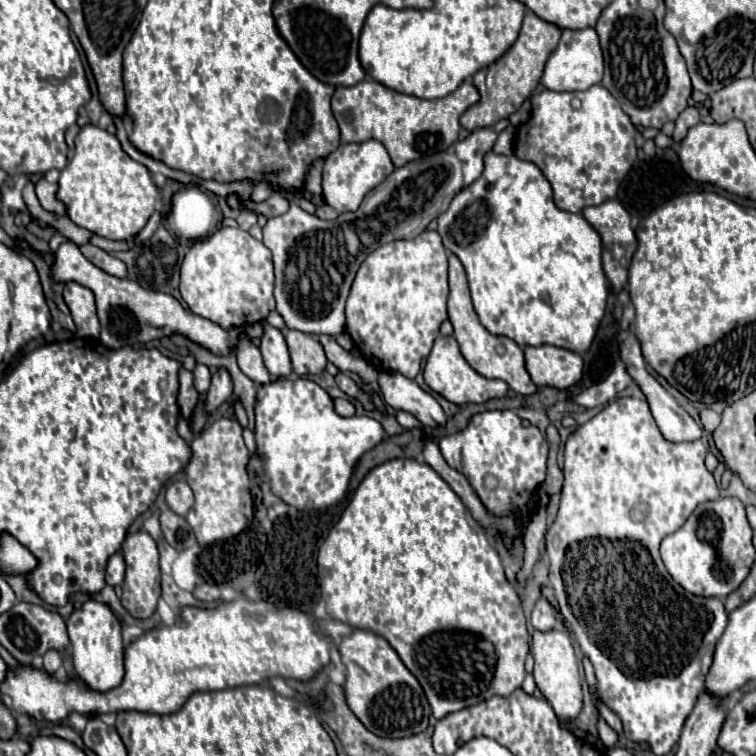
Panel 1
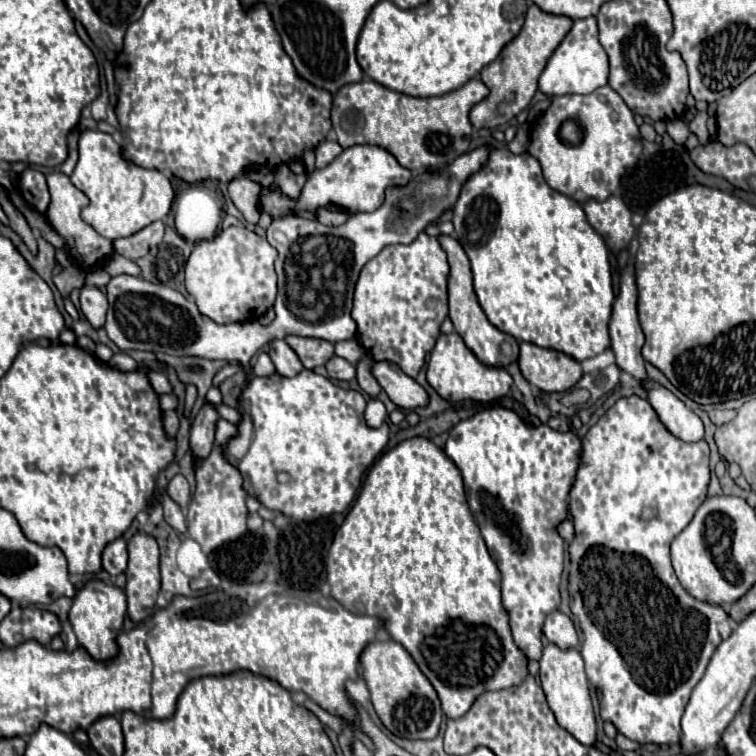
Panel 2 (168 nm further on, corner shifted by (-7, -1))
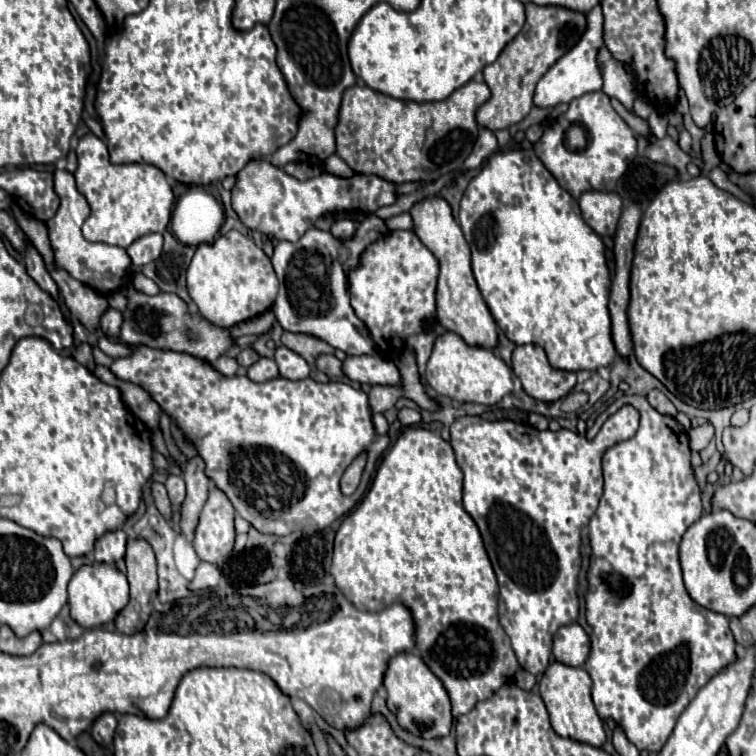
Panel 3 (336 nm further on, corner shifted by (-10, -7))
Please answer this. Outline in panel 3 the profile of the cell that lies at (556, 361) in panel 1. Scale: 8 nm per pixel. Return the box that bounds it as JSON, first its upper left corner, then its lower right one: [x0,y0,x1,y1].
[512,345,576,401]

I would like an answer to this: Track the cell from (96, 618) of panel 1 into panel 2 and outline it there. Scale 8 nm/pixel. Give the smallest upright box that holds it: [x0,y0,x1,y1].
[69,579,127,659]

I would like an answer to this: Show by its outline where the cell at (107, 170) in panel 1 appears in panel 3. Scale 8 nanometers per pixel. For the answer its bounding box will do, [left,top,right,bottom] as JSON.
[74,133,174,247]

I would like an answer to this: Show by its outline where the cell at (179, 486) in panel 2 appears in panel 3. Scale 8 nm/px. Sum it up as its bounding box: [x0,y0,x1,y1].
[166,475,186,505]

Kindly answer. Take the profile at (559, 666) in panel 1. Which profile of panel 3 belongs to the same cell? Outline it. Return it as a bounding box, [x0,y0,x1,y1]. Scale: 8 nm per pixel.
[538,661,606,747]

